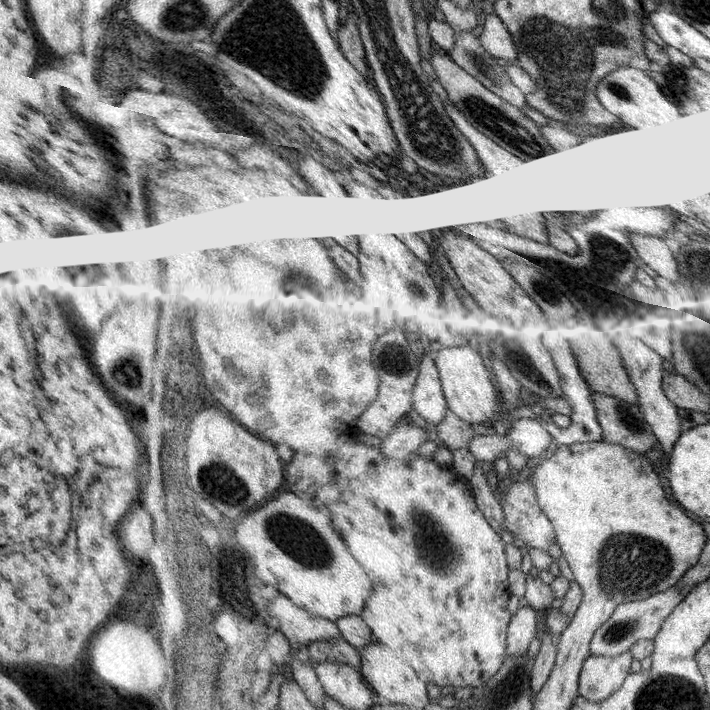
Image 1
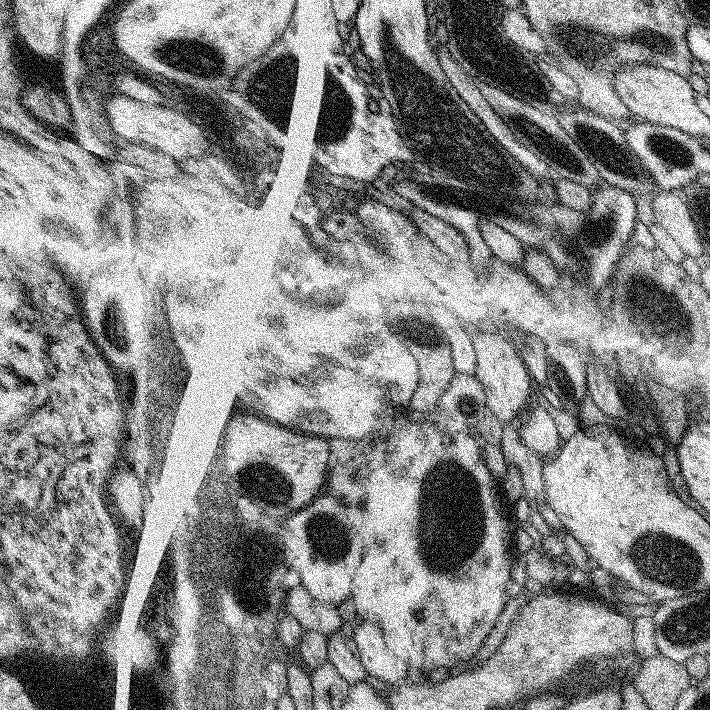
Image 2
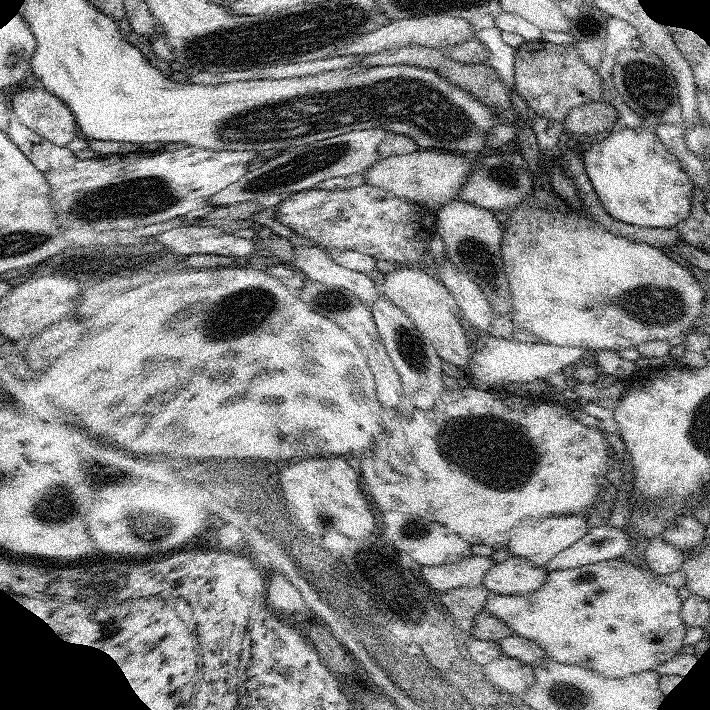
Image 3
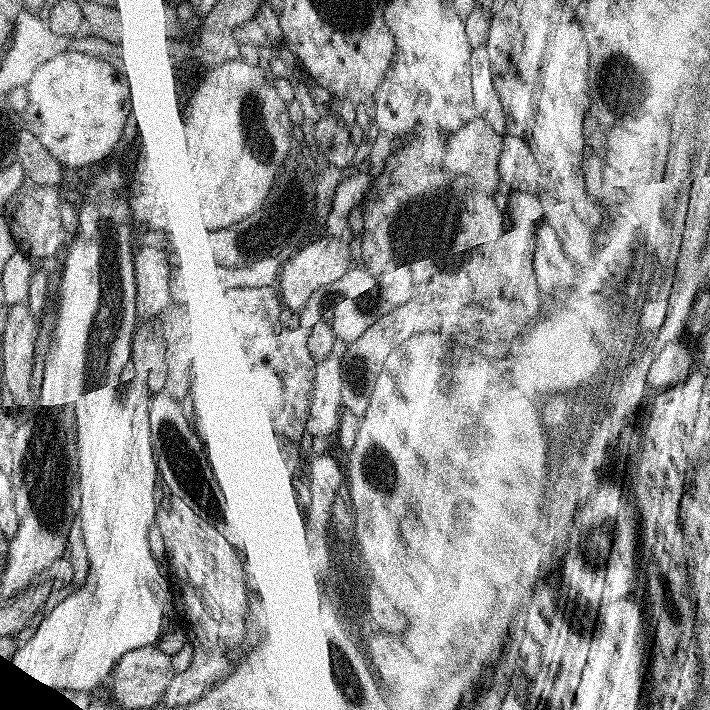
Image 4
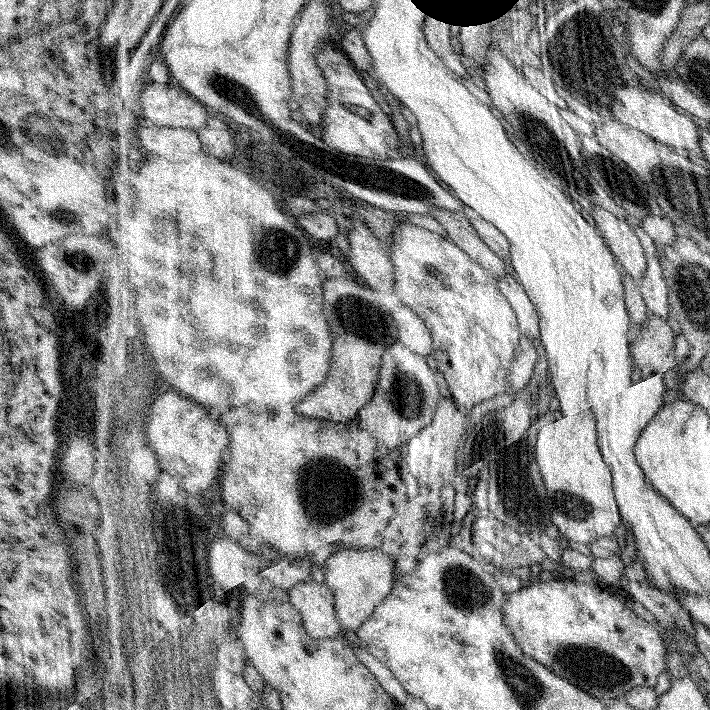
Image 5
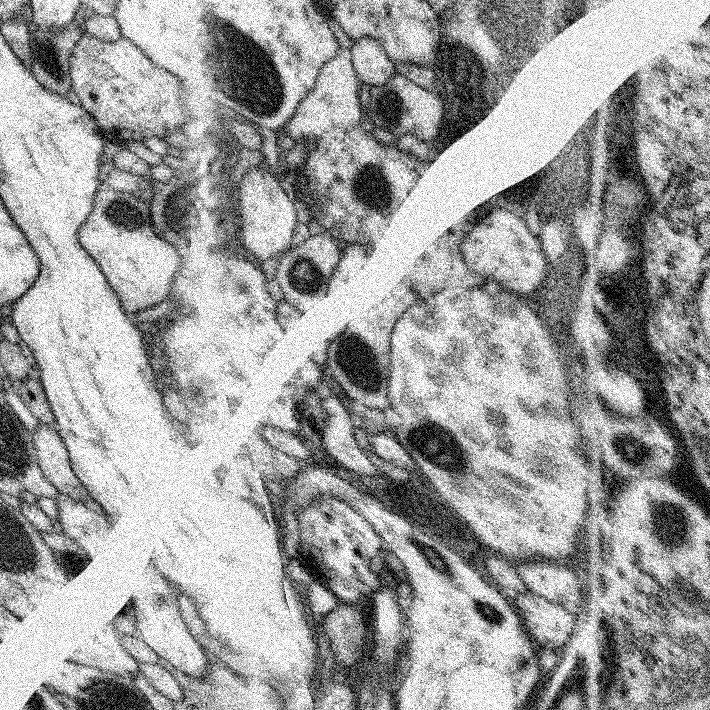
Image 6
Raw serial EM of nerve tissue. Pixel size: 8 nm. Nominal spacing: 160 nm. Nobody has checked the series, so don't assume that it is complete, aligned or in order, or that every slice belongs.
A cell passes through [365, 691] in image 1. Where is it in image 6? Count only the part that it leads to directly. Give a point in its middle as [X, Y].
[369, 64]

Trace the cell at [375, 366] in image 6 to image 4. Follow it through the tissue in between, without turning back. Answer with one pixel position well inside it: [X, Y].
[359, 361]

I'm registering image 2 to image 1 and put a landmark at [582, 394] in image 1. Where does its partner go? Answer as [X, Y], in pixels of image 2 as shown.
[584, 375]

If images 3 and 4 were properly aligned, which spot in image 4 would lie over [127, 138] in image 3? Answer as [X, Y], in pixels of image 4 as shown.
[160, 604]

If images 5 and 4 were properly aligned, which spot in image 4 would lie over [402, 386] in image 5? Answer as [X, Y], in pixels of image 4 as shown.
[368, 309]

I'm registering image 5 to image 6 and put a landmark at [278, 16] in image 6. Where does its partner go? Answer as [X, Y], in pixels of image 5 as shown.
[418, 656]

